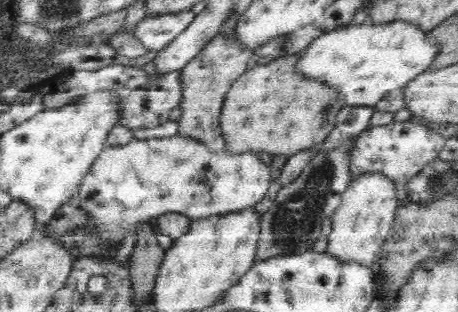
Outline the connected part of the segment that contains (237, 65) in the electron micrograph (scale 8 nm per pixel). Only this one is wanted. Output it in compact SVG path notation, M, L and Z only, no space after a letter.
M217 35L207 47L191 63L187 63L180 71L178 77L178 88L180 89L180 110L182 115L178 121L177 135L183 139L190 139L195 143L200 143L204 147L208 147L211 153L221 153L226 151L223 138L220 136L219 118L222 103L230 87L245 73L246 63L253 53L244 52L237 47L237 44L232 41L224 41Z

